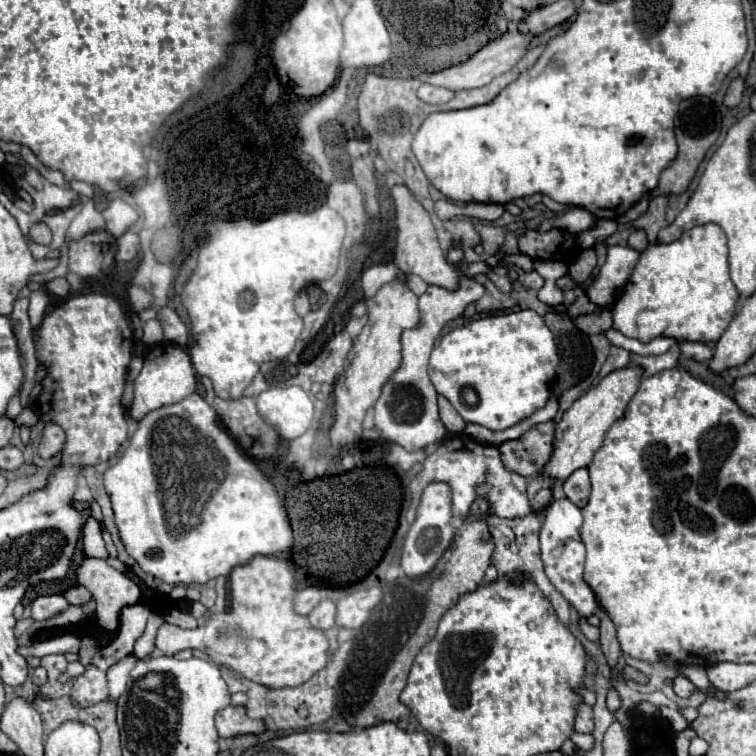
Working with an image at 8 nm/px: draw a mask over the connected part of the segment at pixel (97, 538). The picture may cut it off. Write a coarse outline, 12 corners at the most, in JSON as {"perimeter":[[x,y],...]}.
{"perimeter":[[85,519],[83,537],[85,555],[107,559],[99,523]]}

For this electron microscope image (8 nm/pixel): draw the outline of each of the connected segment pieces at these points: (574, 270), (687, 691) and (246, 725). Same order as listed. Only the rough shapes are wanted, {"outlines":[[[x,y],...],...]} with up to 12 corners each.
{"outlines":[[[585,249],[571,265],[569,275],[583,287],[597,265],[593,249]],[[683,675],[673,679],[673,691],[679,697],[693,695],[695,687]],[[245,707],[217,711],[215,725],[221,737],[259,733],[261,719],[249,719]]]}

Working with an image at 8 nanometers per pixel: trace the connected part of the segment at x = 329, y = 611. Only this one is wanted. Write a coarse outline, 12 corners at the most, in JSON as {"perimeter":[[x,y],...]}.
{"perimeter":[[323,601],[309,613],[315,629],[335,625],[335,603]]}

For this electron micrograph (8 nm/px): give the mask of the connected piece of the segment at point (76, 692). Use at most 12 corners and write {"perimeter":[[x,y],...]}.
{"perimeter":[[97,667],[73,679],[75,705],[107,697],[107,677]]}

